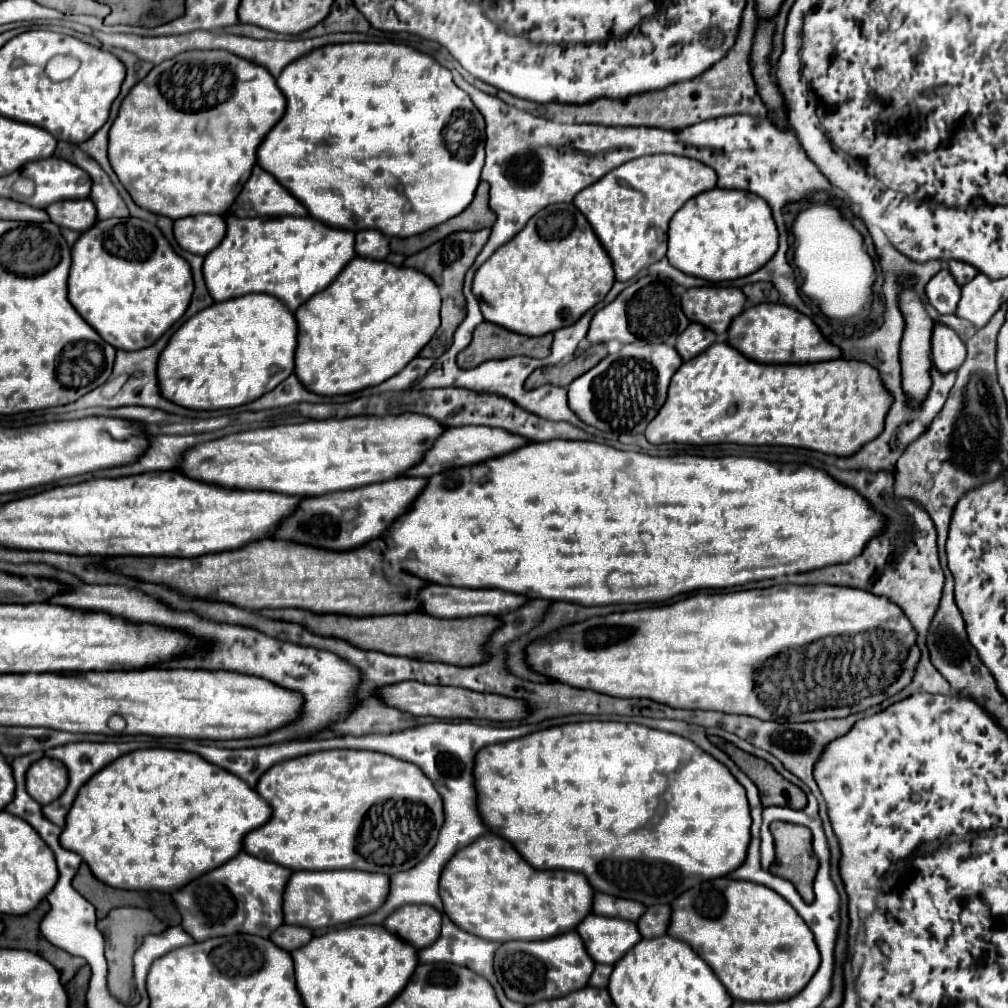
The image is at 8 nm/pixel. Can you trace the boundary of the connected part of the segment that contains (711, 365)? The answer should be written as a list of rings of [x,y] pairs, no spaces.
[[[718,341],[680,365],[670,381],[664,407],[646,427],[646,439],[654,445],[790,445],[830,455],[852,455],[880,435],[892,397],[880,373],[856,359],[772,365],[752,361],[728,341]]]

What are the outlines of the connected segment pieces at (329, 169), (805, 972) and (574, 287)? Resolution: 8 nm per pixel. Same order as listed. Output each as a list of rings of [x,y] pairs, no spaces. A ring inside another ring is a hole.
[[[391,41],[324,45],[312,49],[310,53],[284,67],[278,77],[278,87],[286,97],[286,115],[280,119],[280,123],[276,123],[276,127],[260,145],[258,165],[264,167],[264,171],[268,171],[270,175],[276,175],[276,179],[280,179],[280,183],[284,183],[284,187],[288,187],[288,191],[292,191],[292,195],[296,195],[296,199],[300,199],[300,203],[308,207],[312,217],[324,223],[332,223],[332,227],[348,227],[350,231],[372,227],[384,231],[384,235],[388,237],[412,237],[448,221],[450,217],[456,217],[470,205],[484,165],[484,119],[474,103],[468,99],[468,95],[454,85],[452,73],[430,55],[420,53],[404,43]]]
[[[728,877],[700,883],[692,887],[692,891],[684,891],[684,895],[672,903],[672,923],[668,927],[668,935],[688,943],[714,969],[726,991],[736,1001],[788,1001],[810,983],[820,965],[814,933],[808,929],[804,919],[796,915],[796,909],[788,901],[764,885],[734,881]]]
[[[556,203],[538,211],[514,239],[478,267],[472,291],[480,299],[486,321],[540,337],[576,323],[606,297],[612,285],[612,261],[588,219],[572,203]]]

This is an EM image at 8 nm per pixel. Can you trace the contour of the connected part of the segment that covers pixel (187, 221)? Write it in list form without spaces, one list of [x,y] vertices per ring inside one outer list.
[[[194,215],[174,221],[174,237],[178,245],[190,253],[206,255],[224,239],[226,223],[220,215]]]

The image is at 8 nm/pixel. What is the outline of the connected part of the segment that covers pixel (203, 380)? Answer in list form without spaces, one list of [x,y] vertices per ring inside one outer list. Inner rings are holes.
[[[248,293],[214,303],[190,317],[160,355],[160,391],[188,409],[224,409],[250,403],[294,373],[296,317],[280,299]]]

